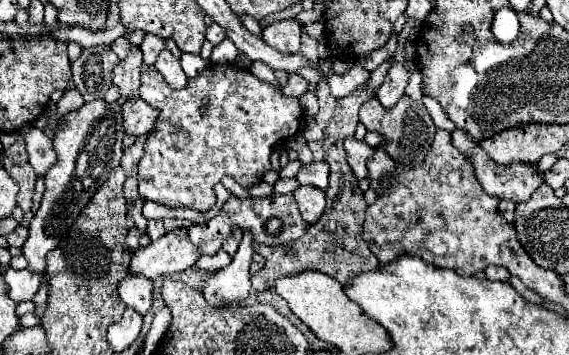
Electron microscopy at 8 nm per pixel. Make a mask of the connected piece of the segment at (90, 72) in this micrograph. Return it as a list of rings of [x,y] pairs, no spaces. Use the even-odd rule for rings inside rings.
[[[111,46],[85,48],[73,64],[73,82],[85,102],[93,102],[105,96],[111,86],[111,72],[119,62]]]

